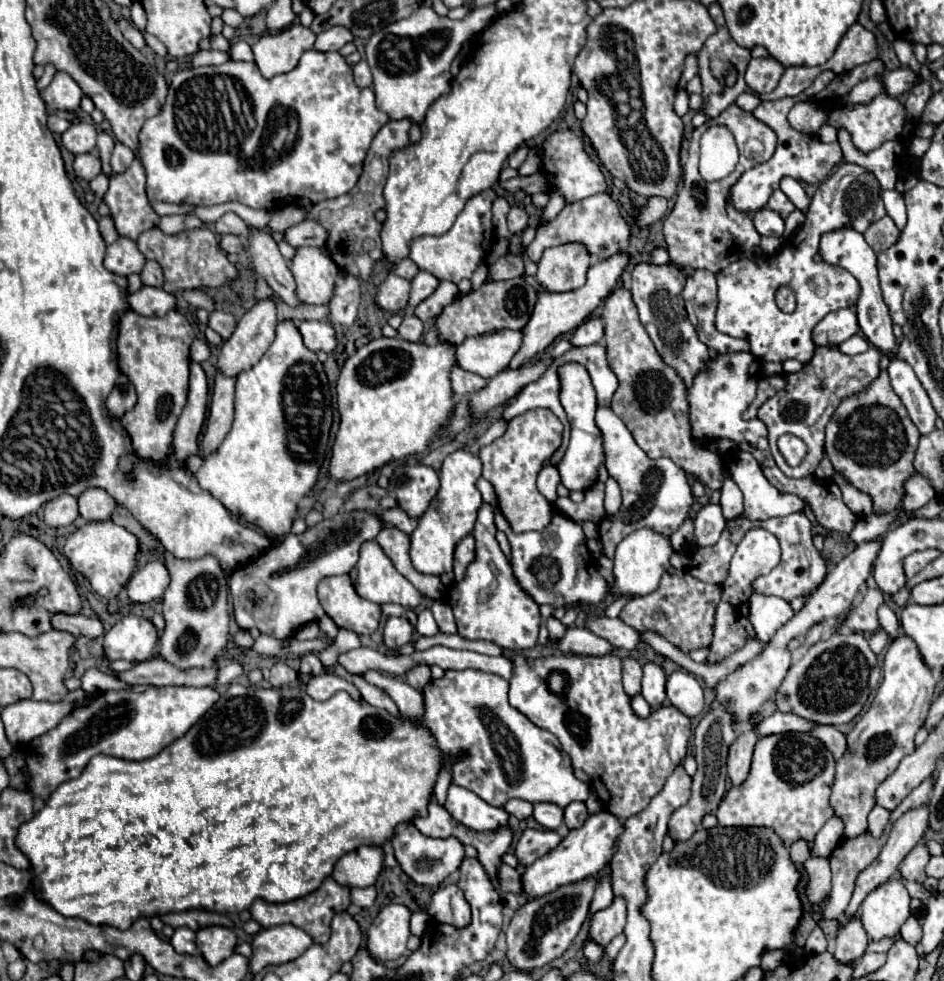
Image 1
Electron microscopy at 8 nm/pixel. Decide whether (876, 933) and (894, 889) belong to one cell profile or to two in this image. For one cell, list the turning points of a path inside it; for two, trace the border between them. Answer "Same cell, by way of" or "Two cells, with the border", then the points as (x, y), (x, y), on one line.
Same cell, by way of (891, 913)

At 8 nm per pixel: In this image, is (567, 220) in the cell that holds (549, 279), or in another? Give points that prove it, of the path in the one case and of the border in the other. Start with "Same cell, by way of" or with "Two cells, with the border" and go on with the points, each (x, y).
Two cells, with the border (537, 263), (542, 259), (544, 250), (571, 243), (583, 244), (586, 247), (586, 250), (591, 254), (591, 257), (593, 259)

